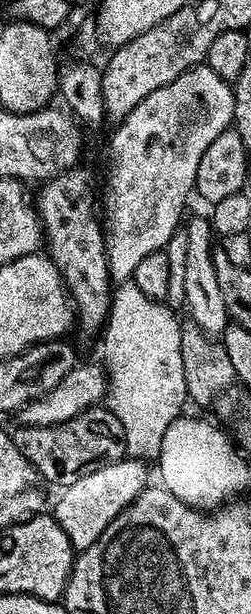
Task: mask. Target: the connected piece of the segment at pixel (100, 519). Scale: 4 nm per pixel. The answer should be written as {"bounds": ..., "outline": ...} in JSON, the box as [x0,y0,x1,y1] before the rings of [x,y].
{"bounds":[51,459,150,550],"outline":[[[141,459],[116,461],[99,471],[91,471],[91,475],[83,475],[83,479],[75,479],[75,483],[60,490],[61,498],[58,499],[57,506],[51,509],[51,516],[57,520],[59,527],[63,527],[63,531],[67,531],[67,539],[73,544],[74,550],[91,547],[91,543],[95,543],[95,539],[99,539],[99,535],[107,531],[111,522],[150,484],[149,469],[145,465],[148,464]]]}

